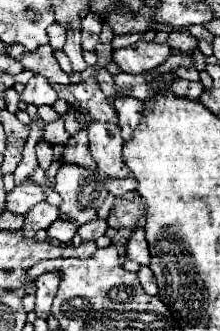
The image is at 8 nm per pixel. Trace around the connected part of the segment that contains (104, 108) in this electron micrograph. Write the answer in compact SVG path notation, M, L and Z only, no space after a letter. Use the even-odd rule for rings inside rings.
M83 81L75 85L75 89L69 91L69 105L71 109L63 115L65 129L75 135L81 129L85 129L91 121L111 121L117 123L117 111L107 101L107 97L101 93L97 81ZM71 97L75 97L75 103L71 103Z

